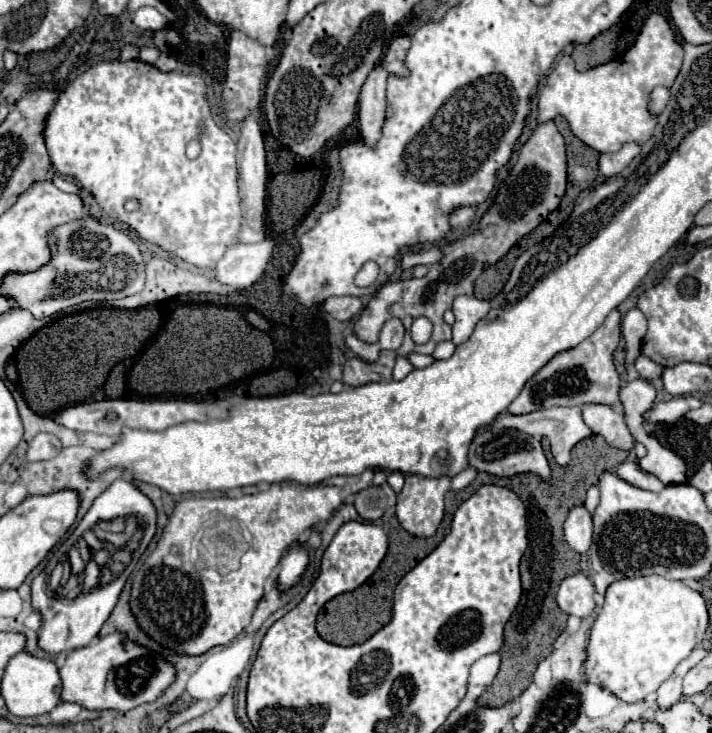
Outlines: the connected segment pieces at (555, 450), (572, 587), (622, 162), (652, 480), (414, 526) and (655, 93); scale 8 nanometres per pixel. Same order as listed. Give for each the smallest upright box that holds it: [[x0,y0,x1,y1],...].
[[494,405,592,465],[556,573,594,617],[600,143,642,177],[616,461,664,491],[398,475,450,537],[648,85,670,115]]

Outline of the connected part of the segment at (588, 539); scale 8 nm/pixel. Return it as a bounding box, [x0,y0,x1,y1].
[564,505,592,553]

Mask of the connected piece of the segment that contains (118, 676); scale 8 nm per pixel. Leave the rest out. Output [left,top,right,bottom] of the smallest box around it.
[60,633,174,711]

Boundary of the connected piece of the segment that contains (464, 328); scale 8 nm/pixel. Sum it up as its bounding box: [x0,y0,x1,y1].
[452,295,488,345]

